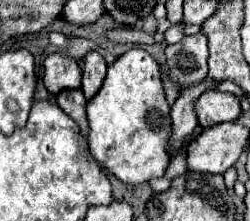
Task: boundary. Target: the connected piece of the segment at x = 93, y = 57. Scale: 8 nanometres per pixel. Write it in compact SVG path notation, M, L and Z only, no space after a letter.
M89 52L83 60L83 94L85 98L93 98L97 92L99 92L99 86L103 84L103 78L105 78L105 70L107 70L107 64L103 60L103 56L99 52Z

